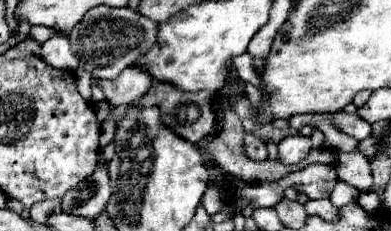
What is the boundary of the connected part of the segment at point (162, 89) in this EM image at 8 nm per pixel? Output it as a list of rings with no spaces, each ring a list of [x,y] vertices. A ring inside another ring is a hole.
[[[154,82],[150,90],[146,92],[146,96],[136,106],[138,108],[148,108],[148,106],[160,108],[164,126],[168,126],[170,130],[174,130],[174,134],[194,144],[200,142],[204,136],[208,136],[216,124],[214,110],[212,110],[212,96],[208,92],[190,94],[190,92],[182,92],[174,88],[172,84]],[[190,104],[198,108],[198,118],[194,122],[186,118]]]

